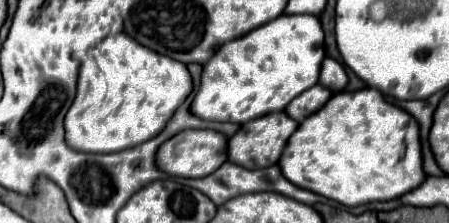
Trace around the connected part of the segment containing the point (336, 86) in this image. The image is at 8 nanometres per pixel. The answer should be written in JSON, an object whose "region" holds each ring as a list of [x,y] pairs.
{"region":[[[327,57],[327,59],[323,61],[323,67],[321,67],[319,83],[321,83],[323,87],[327,87],[329,91],[333,91],[333,93],[345,91],[345,87],[347,87],[347,73],[345,73],[345,67],[343,67],[339,61]]]}

